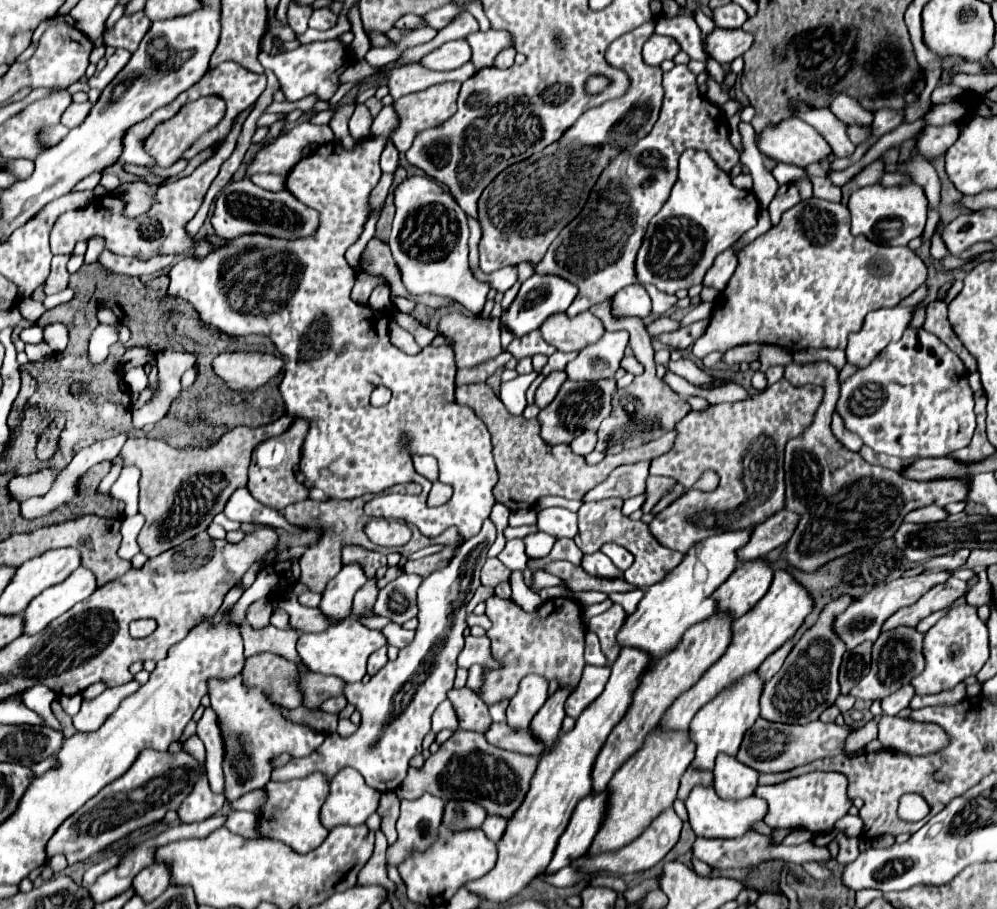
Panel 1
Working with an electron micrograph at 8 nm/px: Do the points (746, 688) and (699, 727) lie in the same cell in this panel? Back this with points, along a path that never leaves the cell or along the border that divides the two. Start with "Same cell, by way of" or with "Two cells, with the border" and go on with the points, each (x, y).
Same cell, by way of (715, 715)

